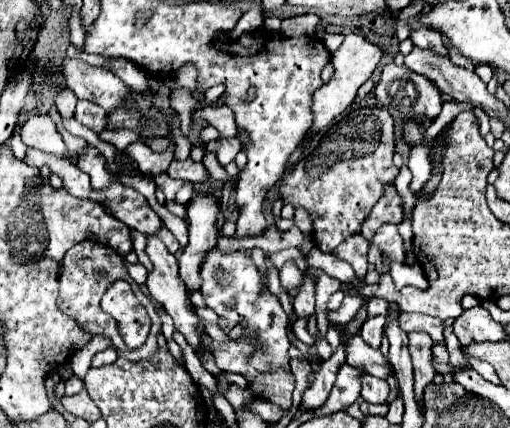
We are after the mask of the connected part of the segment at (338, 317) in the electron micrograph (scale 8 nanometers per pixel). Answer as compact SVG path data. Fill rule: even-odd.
M345 296L341 308L335 310L335 312L329 312L329 322L335 322L335 324L347 324L347 322L355 316L355 312L359 310L359 306L361 306L361 298Z

